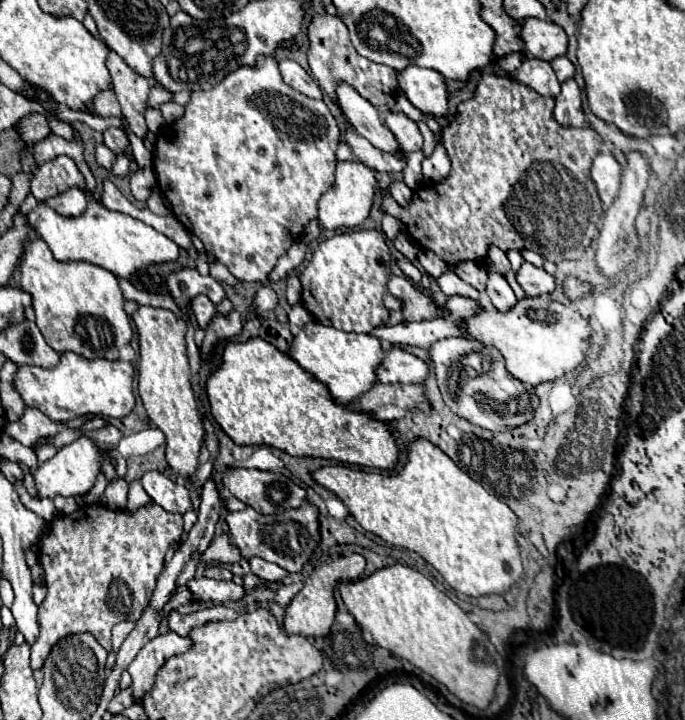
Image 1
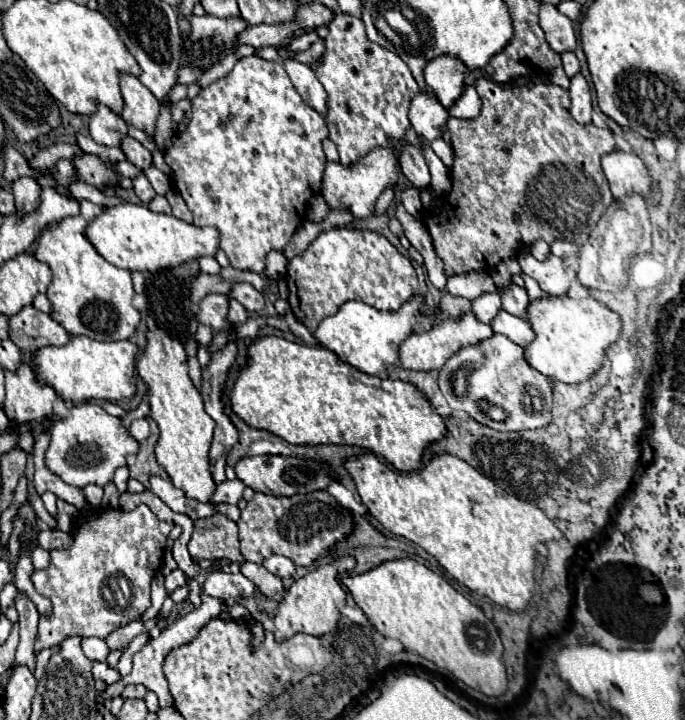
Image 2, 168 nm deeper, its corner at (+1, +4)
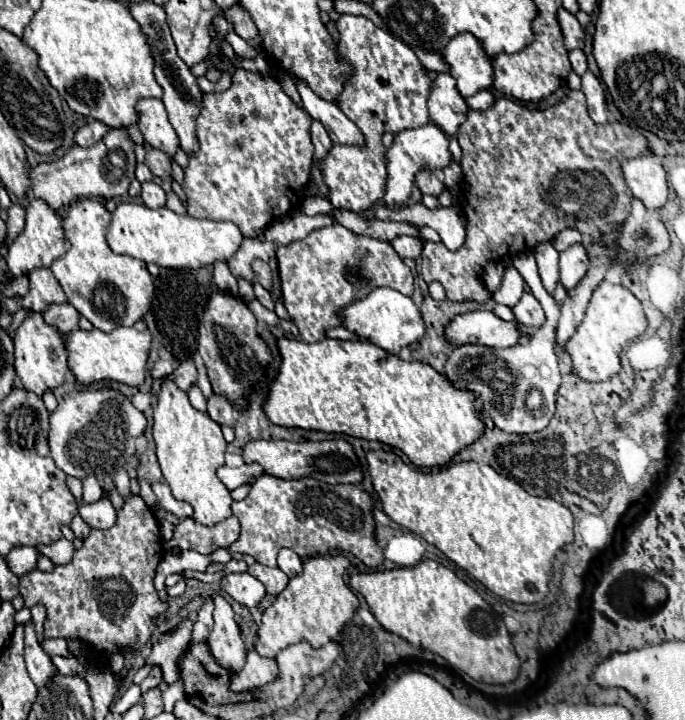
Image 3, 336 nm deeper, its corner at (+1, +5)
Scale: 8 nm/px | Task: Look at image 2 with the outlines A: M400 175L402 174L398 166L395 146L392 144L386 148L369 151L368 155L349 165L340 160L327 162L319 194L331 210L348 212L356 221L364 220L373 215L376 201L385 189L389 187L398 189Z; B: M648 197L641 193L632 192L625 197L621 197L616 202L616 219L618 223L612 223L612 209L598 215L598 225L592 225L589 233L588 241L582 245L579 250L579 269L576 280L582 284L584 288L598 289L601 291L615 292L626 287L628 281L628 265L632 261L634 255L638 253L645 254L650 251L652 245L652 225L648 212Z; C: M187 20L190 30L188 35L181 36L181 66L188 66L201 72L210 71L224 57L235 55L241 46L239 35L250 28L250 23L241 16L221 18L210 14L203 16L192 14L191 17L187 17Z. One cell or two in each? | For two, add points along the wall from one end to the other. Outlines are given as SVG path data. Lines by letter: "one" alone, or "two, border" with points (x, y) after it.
A: one
B: one
C: one

